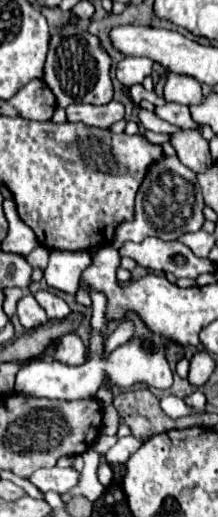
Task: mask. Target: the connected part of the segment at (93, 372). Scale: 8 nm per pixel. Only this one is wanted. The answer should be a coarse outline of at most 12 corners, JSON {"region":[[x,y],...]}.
{"region":[[90,291],[86,361],[22,363],[26,397],[92,399],[108,387],[168,389],[166,347],[132,337],[104,357],[104,293]]}

